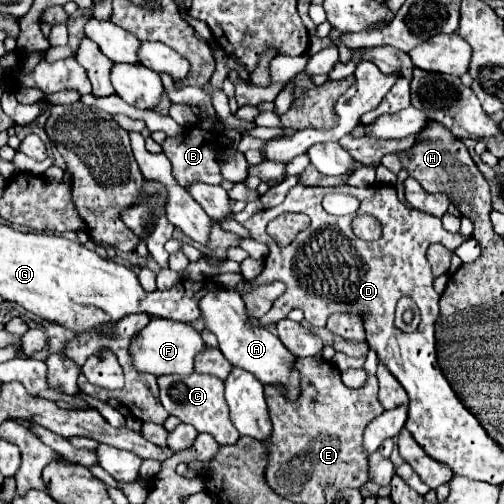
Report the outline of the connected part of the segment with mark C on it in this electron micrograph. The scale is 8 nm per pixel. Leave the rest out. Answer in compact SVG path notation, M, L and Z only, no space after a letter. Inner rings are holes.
M165 374L157 378L159 390L161 390L161 404L163 408L177 416L181 422L187 422L197 428L197 432L211 434L219 444L235 444L239 440L239 432L235 432L235 426L229 420L229 408L223 396L223 380L211 374Z

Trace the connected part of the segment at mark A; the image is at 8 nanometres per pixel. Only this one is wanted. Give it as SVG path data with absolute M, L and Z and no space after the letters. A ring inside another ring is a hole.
M235 290L207 292L199 300L199 310L205 322L205 328L217 336L219 350L233 366L255 374L263 384L283 384L291 400L299 396L299 376L297 372L293 372L293 362L297 358L283 346L283 342L275 334L271 334L267 328L249 320L239 292Z

